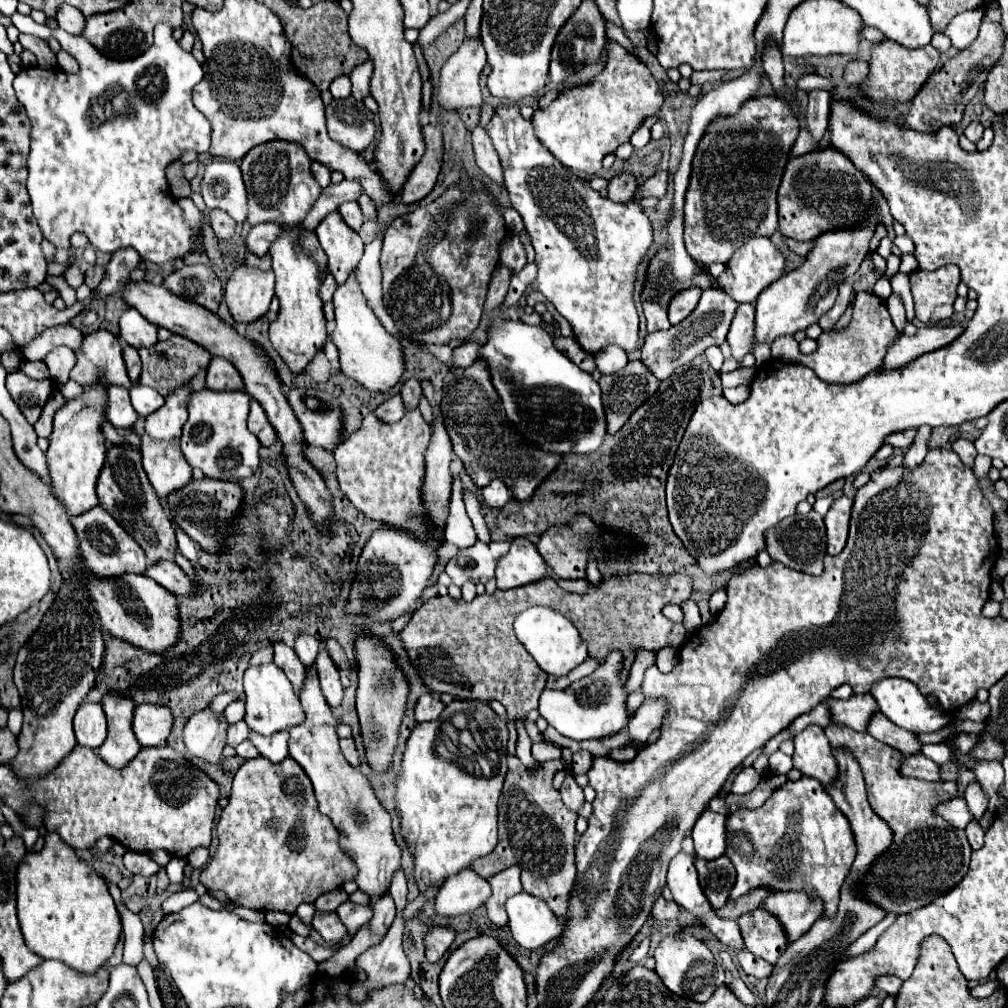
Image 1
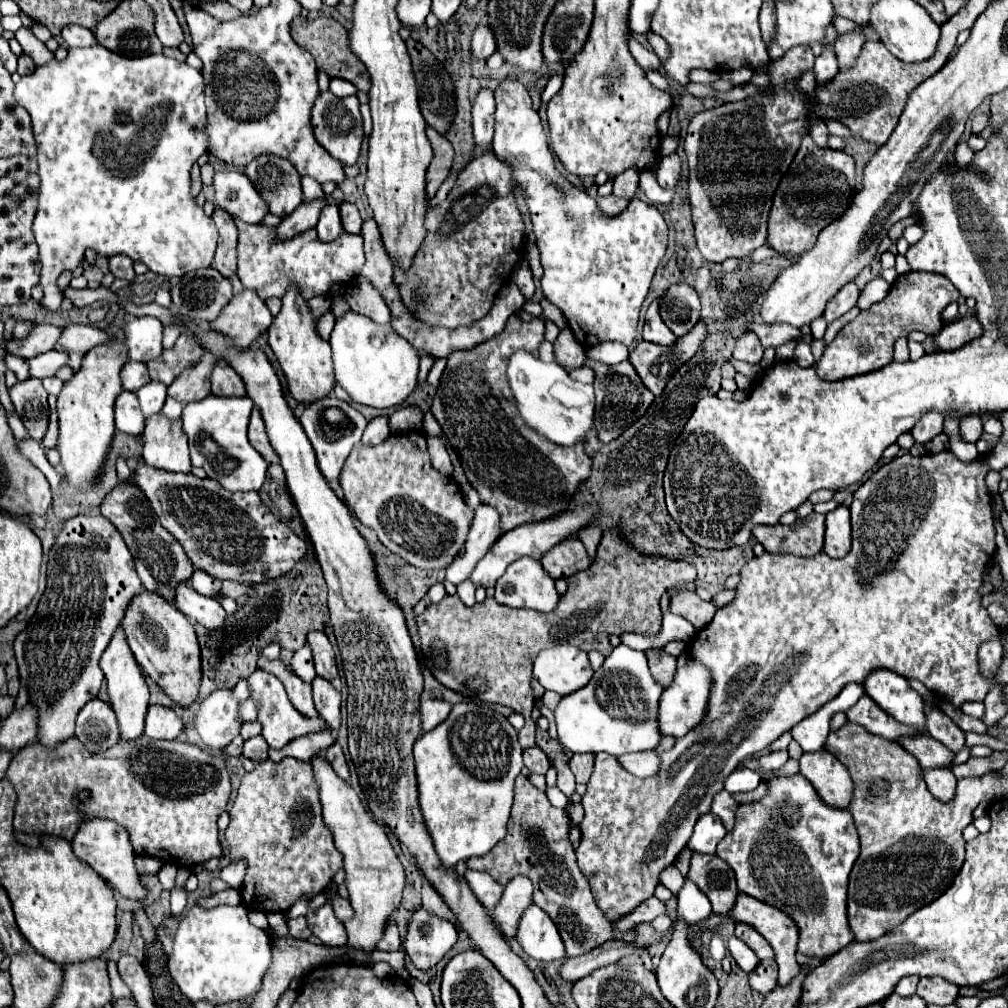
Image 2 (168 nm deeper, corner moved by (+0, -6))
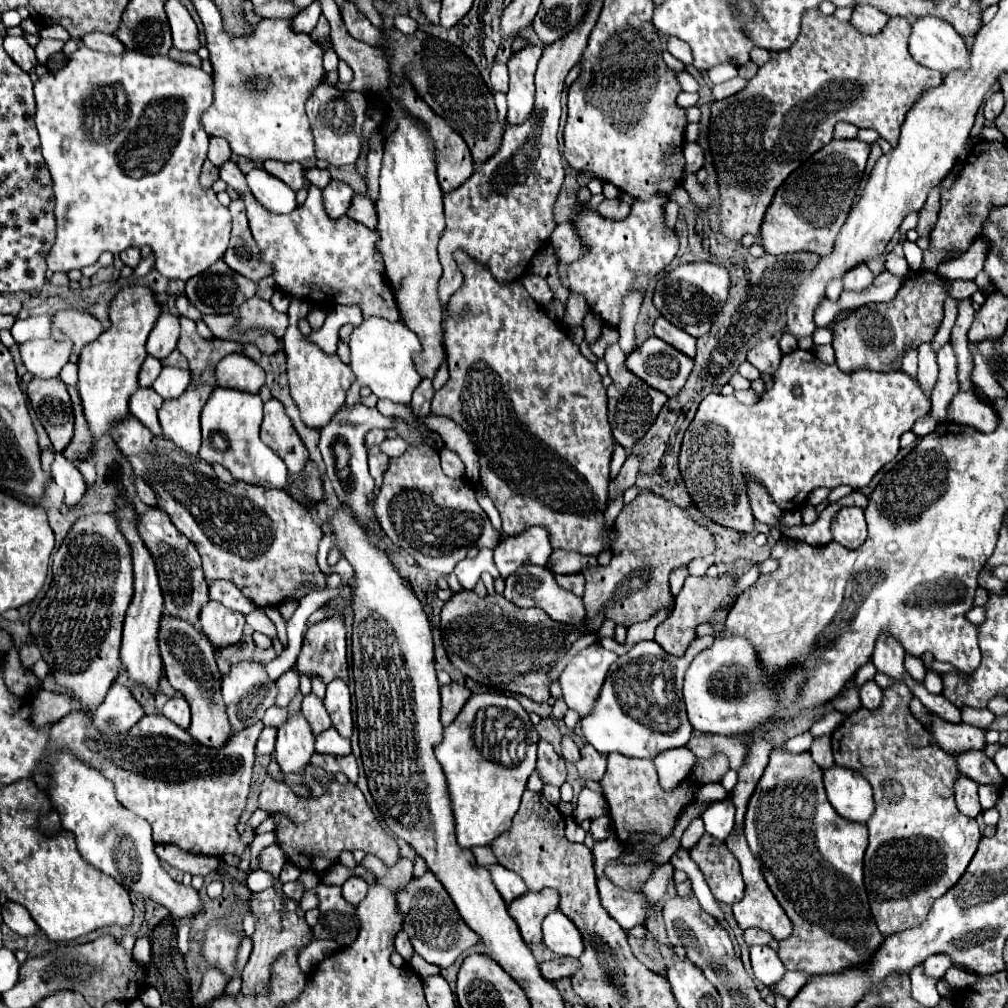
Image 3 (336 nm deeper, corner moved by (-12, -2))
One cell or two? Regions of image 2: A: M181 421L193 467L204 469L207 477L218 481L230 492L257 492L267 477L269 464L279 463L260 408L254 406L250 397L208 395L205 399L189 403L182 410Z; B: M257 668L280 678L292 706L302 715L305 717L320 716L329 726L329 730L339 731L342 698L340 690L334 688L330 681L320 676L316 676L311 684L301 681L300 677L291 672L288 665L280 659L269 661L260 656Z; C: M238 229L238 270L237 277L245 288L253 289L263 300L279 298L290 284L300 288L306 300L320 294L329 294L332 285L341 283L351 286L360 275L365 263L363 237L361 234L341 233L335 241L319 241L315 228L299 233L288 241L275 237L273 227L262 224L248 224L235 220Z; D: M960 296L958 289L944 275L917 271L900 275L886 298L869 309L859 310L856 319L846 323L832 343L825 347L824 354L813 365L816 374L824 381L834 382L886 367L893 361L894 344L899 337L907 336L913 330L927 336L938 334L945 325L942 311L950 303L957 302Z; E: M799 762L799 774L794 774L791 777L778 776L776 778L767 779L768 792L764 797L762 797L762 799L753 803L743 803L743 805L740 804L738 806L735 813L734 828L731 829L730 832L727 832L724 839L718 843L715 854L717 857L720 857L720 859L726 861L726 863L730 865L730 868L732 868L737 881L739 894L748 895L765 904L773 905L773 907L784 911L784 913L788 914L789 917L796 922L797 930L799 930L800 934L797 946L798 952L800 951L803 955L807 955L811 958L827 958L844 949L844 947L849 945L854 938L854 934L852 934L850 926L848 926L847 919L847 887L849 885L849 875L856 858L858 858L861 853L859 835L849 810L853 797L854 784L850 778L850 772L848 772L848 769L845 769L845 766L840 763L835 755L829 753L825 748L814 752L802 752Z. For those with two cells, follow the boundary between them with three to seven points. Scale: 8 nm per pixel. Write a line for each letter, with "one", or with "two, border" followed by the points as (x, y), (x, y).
A: two, border (253, 405), (248, 419), (246, 435), (251, 446), (269, 463)
B: two, border (311, 684), (313, 704), (319, 715)
C: one
D: one
E: two, border (799, 774), (812, 785), (826, 804), (841, 809), (848, 808)

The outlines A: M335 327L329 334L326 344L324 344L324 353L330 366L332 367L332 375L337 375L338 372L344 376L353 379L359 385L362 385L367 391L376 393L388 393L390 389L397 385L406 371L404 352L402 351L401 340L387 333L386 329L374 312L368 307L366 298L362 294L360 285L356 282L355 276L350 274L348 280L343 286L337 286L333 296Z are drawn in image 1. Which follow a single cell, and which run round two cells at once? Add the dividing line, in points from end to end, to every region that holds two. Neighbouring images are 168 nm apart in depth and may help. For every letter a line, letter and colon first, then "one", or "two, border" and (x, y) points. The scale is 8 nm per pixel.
A: two, border (329, 337), (337, 349), (341, 371)

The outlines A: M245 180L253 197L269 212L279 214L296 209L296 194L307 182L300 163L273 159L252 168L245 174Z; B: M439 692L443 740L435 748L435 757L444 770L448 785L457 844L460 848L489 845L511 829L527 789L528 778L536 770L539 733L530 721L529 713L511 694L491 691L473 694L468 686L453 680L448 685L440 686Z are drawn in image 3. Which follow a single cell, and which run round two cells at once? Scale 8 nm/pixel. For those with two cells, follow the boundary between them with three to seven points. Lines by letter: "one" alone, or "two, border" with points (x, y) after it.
A: two, border (262, 165), (266, 171), (277, 176), (296, 192)
B: two, border (473, 694), (455, 718), (443, 728)

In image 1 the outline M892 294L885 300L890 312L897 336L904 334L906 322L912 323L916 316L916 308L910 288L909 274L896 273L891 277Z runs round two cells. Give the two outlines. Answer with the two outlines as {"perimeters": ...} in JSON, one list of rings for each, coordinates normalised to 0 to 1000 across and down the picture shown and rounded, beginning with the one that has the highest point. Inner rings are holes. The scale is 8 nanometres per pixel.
{"perimeters":[[[[889,271],[884,275],[885,292],[891,293],[897,302],[899,318],[905,320],[909,313],[909,306],[906,301],[906,294],[903,286],[902,272]]],[[[884,292],[884,294],[878,298],[878,303],[880,303],[881,310],[883,310],[885,318],[887,319],[887,324],[889,324],[890,333],[896,332],[900,318],[897,302],[895,302],[893,295],[891,295],[891,293]]]]}

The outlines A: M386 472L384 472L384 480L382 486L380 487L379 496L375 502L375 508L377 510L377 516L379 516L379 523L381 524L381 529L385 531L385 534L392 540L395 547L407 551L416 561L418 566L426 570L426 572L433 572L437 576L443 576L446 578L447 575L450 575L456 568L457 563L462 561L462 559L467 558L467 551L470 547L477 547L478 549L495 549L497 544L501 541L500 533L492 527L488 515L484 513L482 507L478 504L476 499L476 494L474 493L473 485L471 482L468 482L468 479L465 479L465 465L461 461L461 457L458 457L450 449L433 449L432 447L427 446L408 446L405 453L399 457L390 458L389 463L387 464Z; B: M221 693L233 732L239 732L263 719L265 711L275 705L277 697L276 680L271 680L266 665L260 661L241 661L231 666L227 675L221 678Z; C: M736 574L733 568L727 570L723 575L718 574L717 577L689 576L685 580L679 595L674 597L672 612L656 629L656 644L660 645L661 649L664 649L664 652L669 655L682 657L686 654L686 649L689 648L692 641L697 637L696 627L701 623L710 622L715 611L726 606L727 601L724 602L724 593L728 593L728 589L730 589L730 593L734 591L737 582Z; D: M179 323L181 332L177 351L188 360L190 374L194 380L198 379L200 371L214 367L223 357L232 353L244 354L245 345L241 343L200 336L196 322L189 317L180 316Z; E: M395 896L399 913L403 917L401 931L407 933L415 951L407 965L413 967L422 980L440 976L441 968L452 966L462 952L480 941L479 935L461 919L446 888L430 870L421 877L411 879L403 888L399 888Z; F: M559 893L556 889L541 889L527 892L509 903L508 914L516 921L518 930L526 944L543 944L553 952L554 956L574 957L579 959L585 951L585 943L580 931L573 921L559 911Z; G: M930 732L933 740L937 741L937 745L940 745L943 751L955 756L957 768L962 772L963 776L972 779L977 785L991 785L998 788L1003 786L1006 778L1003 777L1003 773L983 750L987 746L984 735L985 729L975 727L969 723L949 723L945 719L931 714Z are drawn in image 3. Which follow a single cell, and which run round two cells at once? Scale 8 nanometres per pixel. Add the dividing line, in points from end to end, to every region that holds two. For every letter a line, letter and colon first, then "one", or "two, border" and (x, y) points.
A: two, border (439, 451), (441, 469), (452, 478), (464, 478)
B: one
C: one
D: one
E: two, border (415, 953), (417, 952), (429, 962), (441, 967)
F: two, border (558, 910), (550, 912), (541, 922), (543, 943)
G: two, border (982, 750), (968, 749), (954, 755)

